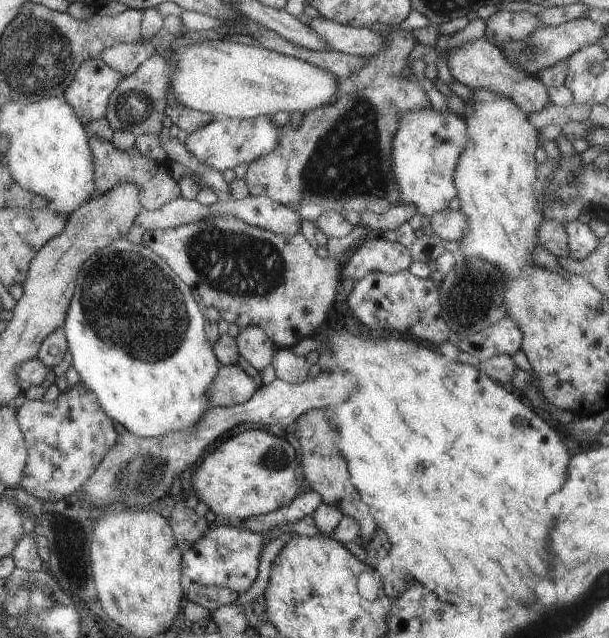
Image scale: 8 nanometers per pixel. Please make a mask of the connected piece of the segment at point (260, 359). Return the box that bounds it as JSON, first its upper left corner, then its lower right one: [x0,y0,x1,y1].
[234,326,276,372]

